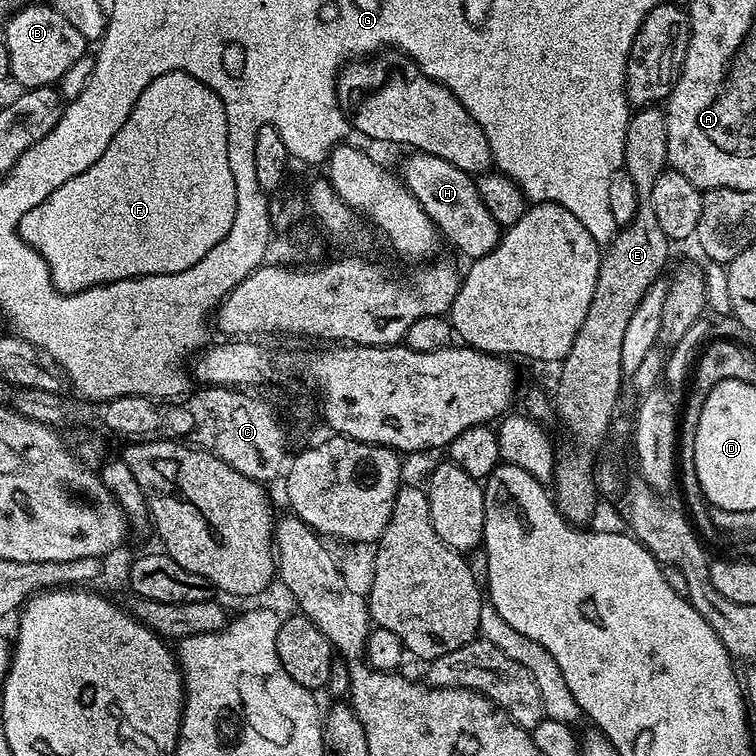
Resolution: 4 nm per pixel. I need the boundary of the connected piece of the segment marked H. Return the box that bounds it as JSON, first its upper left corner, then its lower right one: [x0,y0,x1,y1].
[402,150,502,261]

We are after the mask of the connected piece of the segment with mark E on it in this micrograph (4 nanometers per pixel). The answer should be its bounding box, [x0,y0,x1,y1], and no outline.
[554,106,670,526]

